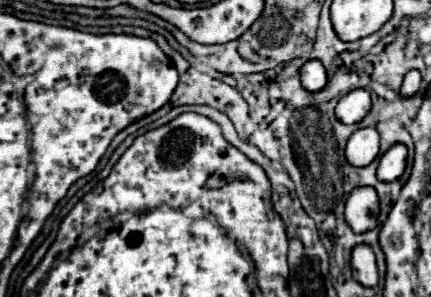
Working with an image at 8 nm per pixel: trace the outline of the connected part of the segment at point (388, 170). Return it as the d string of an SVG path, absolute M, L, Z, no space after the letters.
M392 144L382 156L380 156L380 166L378 166L378 178L380 180L396 180L406 166L406 146L404 144Z

